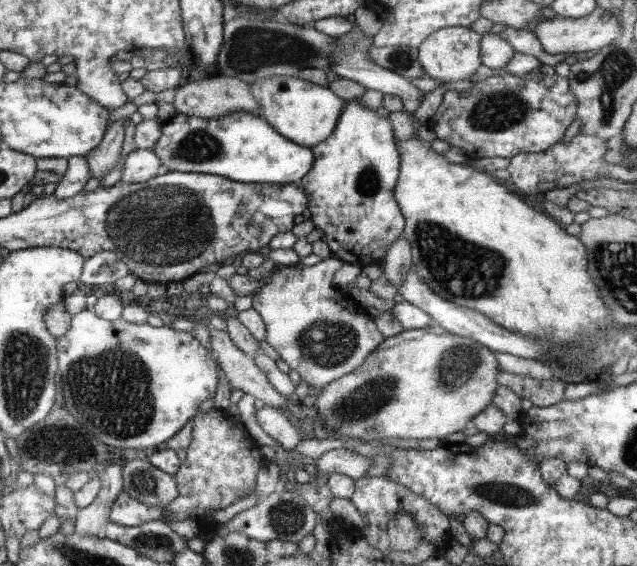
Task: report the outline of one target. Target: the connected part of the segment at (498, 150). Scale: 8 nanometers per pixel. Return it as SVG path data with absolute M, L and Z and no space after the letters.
M541 73L525 80L506 74L504 77L488 77L473 83L467 91L446 91L442 104L430 119L429 126L436 133L437 139L460 148L467 157L472 159L502 157L511 160L524 152L547 151L558 144L578 114L578 99L566 77L557 74L548 77Z

